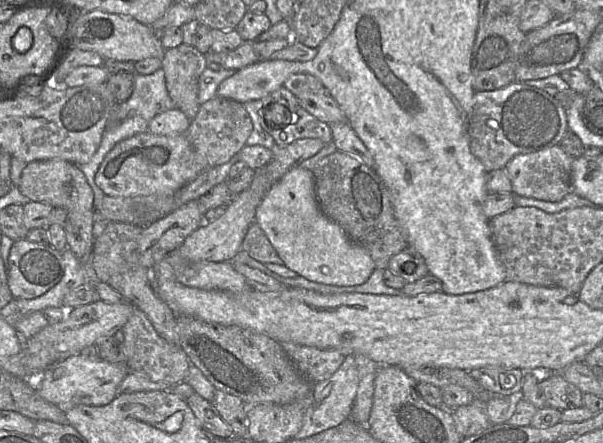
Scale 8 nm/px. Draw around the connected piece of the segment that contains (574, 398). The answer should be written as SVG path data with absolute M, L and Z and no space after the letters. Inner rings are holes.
M554 374L540 382L548 406L559 409L580 408L583 406L584 393L563 376Z

